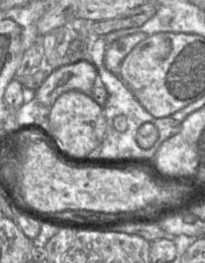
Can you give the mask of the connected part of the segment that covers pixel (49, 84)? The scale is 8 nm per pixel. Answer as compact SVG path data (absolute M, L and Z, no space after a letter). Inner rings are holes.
M80 60L62 65L52 71L35 92L35 98L43 105L51 107L63 93L78 90L91 96L98 71L93 63Z

